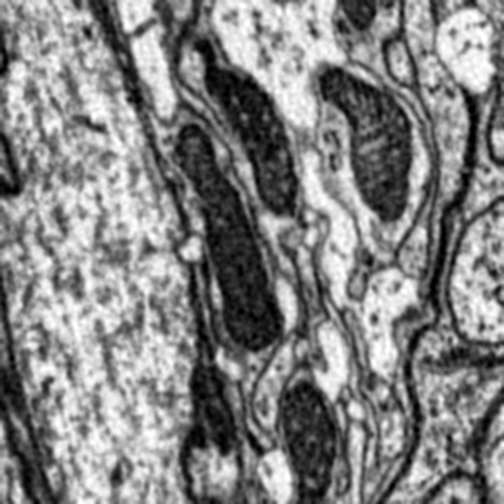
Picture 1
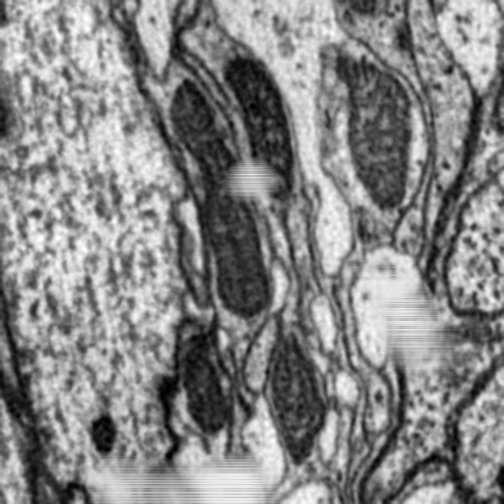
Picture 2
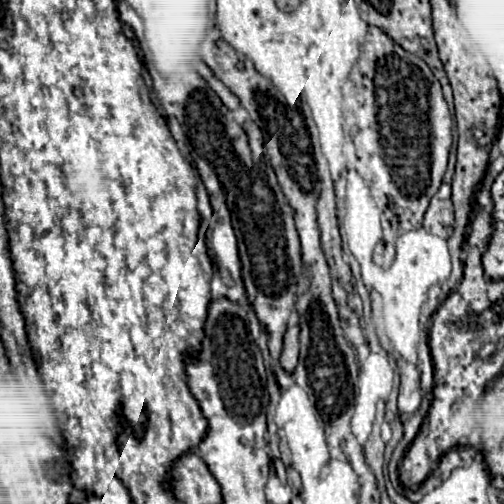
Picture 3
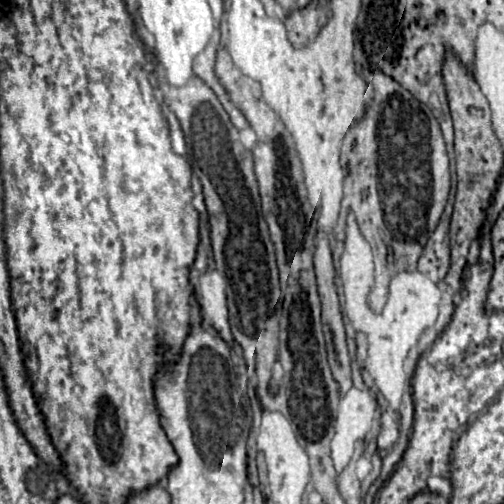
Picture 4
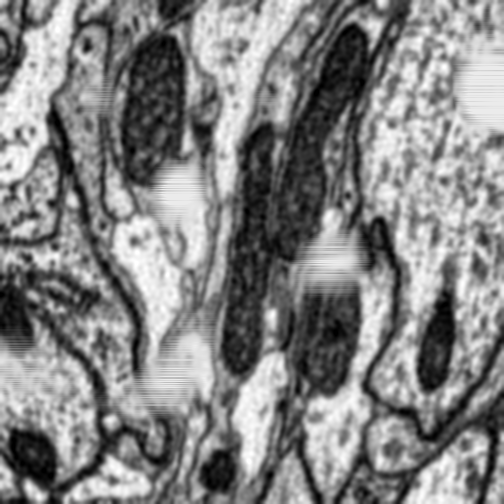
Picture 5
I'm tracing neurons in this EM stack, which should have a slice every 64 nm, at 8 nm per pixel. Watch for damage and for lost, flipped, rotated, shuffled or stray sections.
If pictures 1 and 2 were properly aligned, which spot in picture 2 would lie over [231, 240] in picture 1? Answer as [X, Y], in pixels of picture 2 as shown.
[226, 211]

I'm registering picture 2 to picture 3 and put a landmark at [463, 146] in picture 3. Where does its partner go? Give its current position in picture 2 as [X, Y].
[439, 166]

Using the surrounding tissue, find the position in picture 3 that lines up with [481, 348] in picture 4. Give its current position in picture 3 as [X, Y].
[494, 304]

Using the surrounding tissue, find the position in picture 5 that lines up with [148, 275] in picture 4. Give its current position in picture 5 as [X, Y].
[400, 208]

